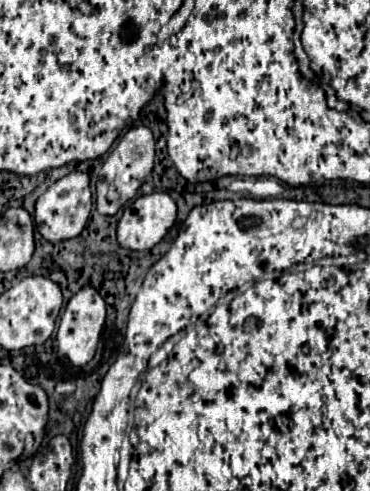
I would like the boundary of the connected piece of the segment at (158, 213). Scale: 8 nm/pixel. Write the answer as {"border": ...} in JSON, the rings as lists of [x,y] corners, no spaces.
{"border":[[[165,192],[135,198],[117,224],[117,240],[129,250],[151,250],[175,224],[177,206]]]}

